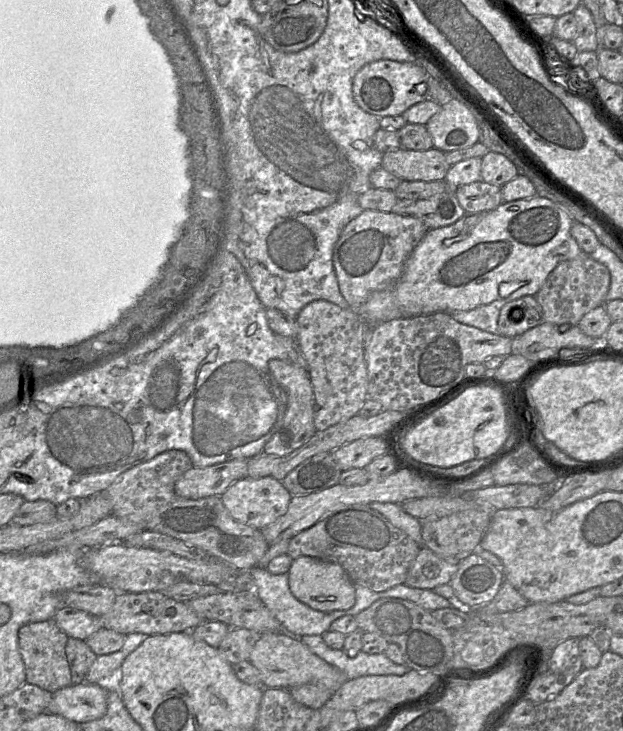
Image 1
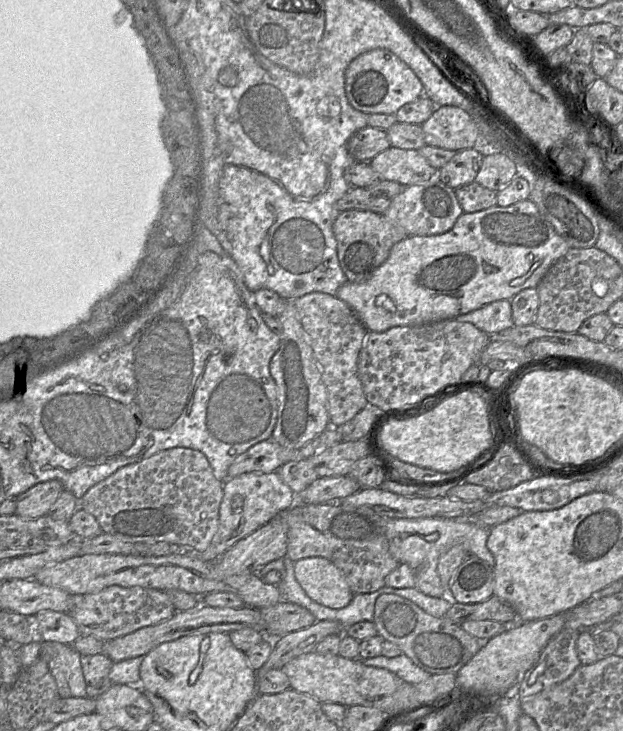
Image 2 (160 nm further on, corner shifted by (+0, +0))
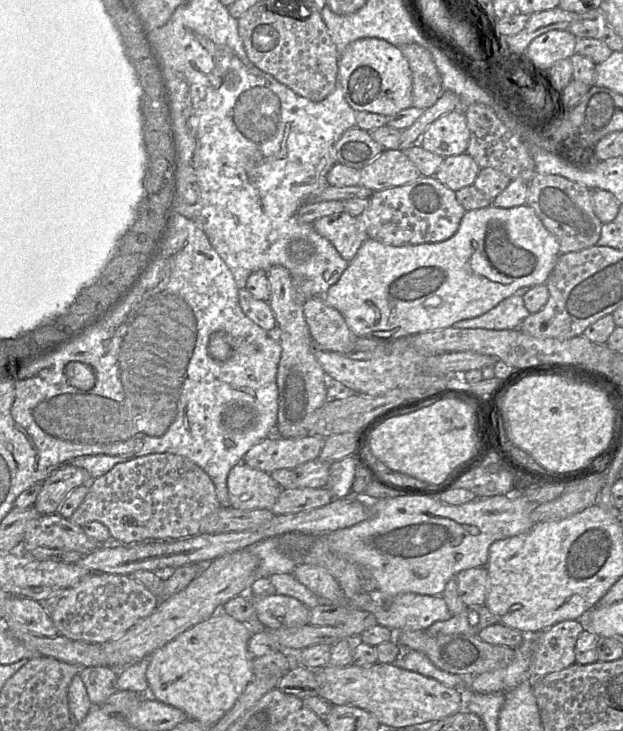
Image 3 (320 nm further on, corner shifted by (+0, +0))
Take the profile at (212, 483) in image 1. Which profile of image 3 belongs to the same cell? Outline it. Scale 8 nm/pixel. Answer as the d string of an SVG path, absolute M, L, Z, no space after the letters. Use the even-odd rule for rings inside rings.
M308 434L299 438L269 436L253 445L242 462L250 468L270 474L278 469L295 469L315 460L323 448L324 439Z

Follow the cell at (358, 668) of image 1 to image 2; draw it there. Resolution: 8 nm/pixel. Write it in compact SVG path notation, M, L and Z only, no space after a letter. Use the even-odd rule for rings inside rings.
M403 653L393 658L380 655L374 658L361 659L361 661L366 666L386 669L394 673L406 683L412 685L422 683L432 676L431 674L416 666Z

